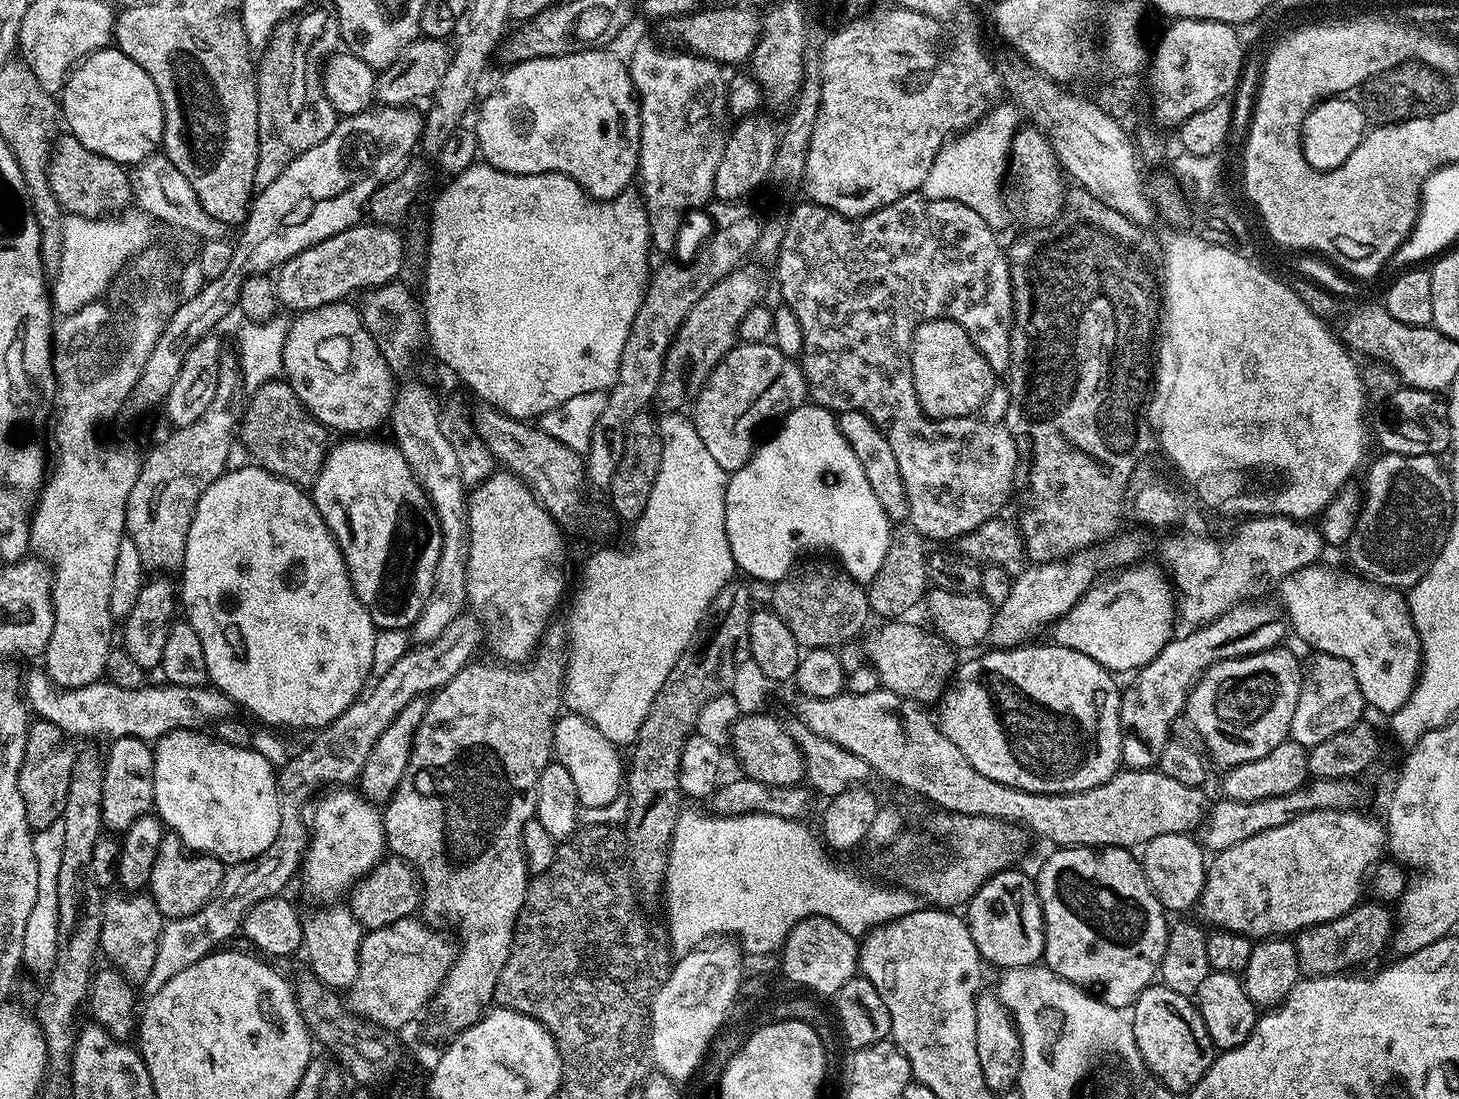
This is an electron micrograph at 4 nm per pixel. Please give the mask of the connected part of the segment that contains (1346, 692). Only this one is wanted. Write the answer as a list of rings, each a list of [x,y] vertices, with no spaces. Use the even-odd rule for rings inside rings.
[[[1325,652],[1313,655],[1313,660],[1306,664],[1300,678],[1298,706],[1294,706],[1294,718],[1290,722],[1291,739],[1296,740],[1309,750],[1318,743],[1326,742],[1334,734],[1350,730],[1359,723],[1366,712],[1364,695],[1354,678],[1350,662],[1334,658]]]

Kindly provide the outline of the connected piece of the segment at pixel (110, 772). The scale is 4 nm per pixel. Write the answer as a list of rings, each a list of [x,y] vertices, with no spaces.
[[[123,736],[112,740],[108,748],[108,761],[103,761],[104,777],[102,778],[102,818],[104,827],[109,833],[123,834],[134,822],[134,818],[140,818],[153,811],[154,805],[154,748],[147,740],[139,740],[133,736]]]

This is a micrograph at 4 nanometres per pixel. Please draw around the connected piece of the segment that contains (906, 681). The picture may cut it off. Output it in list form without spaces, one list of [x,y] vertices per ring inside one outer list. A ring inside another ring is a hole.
[[[884,622],[877,632],[867,633],[868,641],[862,644],[867,663],[889,692],[915,700],[921,706],[935,705],[954,672],[953,649],[939,635],[923,632],[916,624],[902,623],[906,622]]]

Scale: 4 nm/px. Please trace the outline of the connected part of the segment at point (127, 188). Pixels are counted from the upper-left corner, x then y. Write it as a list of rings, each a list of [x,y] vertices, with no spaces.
[[[71,134],[61,135],[55,141],[52,156],[48,159],[48,181],[50,190],[54,190],[54,198],[58,198],[61,209],[73,216],[108,218],[125,211],[133,201],[129,171],[112,159],[102,158],[92,150],[87,150],[86,146],[82,146],[82,142],[78,142]]]

